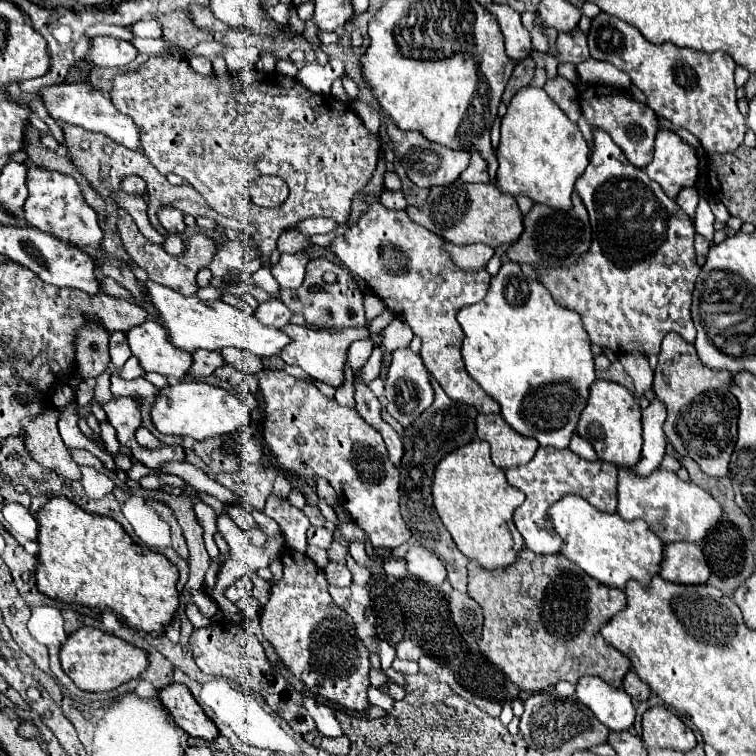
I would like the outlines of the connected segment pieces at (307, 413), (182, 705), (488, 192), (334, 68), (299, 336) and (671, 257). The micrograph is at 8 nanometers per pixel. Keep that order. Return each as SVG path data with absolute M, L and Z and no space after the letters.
M261 370L257 378L259 390L265 398L263 442L269 446L277 468L305 480L321 476L327 478L335 488L341 506L351 514L353 522L367 532L375 548L397 548L407 542L411 538L411 530L399 512L399 470L391 464L381 434L369 426L355 408L345 408L335 400L327 400L311 382L297 380L283 370Z
M169 684L161 688L157 696L159 696L159 702L163 702L165 710L169 710L169 714L173 716L177 726L183 728L189 736L203 738L203 740L213 740L219 736L219 730L207 718L207 714L191 696L187 686Z
M455 180L447 186L433 186L421 208L407 206L407 214L413 222L433 230L453 244L483 242L491 248L501 244L513 244L523 232L523 214L513 196L501 194L495 184L465 184Z
M329 58L327 64L319 64L319 62L309 62L305 64L299 74L297 80L309 88L311 92L319 92L319 94L329 94L331 84L335 78L345 74L345 64L339 58Z
M287 324L283 328L285 334L289 334L293 340L291 344L281 352L281 358L285 360L285 364L293 364L303 368L313 380L325 382L333 388L339 388L345 382L345 362L347 362L347 348L353 340L357 338L367 338L369 330L367 324L363 328L357 330L313 330L309 326L295 326L295 324Z
M591 128L593 134L593 152L589 166L583 176L577 180L575 190L583 198L583 204L591 218L593 242L583 258L577 258L575 266L561 268L543 268L535 266L539 282L551 292L553 300L559 306L571 308L581 314L583 326L589 332L593 344L613 350L615 354L641 352L645 356L659 354L661 340L669 332L677 332L687 342L695 342L695 326L691 320L691 292L699 266L695 262L693 236L695 228L689 218L681 212L675 200L667 198L657 182L653 182L645 170L635 168L621 148L611 140L605 130Z

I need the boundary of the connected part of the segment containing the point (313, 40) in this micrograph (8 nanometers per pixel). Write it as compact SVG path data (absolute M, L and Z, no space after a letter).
M307 20L307 22L305 22L305 30L301 32L301 36L303 36L317 52L321 52L321 42L319 42L319 38L317 38L317 28L315 28L313 20Z

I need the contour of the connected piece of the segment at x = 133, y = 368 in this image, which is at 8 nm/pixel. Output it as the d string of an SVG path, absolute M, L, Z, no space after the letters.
M129 358L125 362L125 366L119 370L119 376L121 378L127 378L127 380L135 380L135 378L143 378L145 376L145 370L141 370L141 364L137 362L137 358Z

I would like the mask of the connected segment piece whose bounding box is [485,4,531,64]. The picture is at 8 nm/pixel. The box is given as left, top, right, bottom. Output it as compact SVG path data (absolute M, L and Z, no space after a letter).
M487 4L485 6L499 22L501 32L505 36L505 50L507 56L519 64L529 58L531 52L531 34L521 24L521 16L507 4Z

